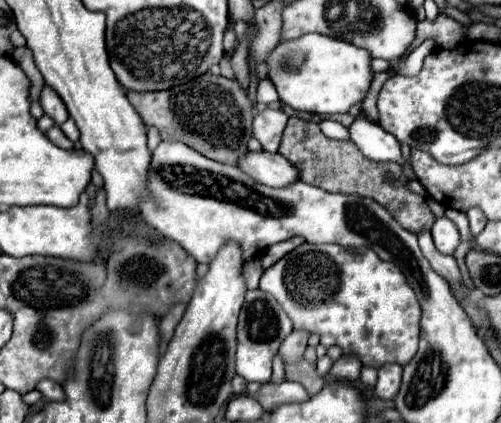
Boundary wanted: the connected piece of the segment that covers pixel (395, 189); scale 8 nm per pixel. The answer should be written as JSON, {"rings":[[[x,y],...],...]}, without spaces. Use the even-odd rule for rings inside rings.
{"rings":[[[289,118],[287,128],[283,132],[283,140],[279,146],[279,154],[283,154],[291,164],[295,164],[301,170],[301,180],[313,186],[319,186],[329,192],[341,192],[341,194],[357,194],[357,196],[369,196],[385,206],[385,210],[409,232],[417,234],[419,230],[429,230],[435,222],[433,212],[429,210],[425,198],[421,194],[409,192],[405,188],[405,176],[399,168],[399,164],[393,162],[373,162],[367,160],[353,142],[341,142],[327,138],[317,122],[303,120],[303,118]],[[385,174],[391,174],[395,182],[387,182]]]}

